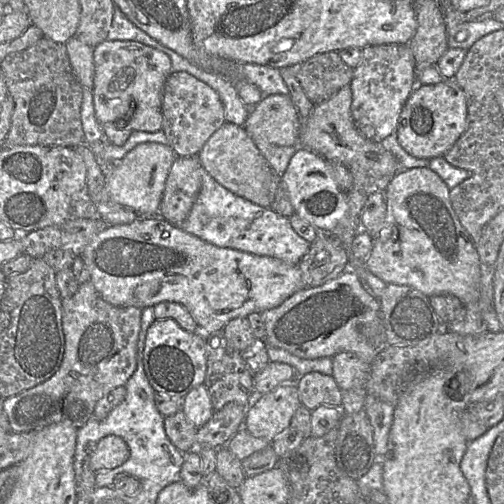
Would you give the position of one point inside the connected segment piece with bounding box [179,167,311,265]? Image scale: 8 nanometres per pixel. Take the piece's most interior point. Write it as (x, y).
(218, 216)

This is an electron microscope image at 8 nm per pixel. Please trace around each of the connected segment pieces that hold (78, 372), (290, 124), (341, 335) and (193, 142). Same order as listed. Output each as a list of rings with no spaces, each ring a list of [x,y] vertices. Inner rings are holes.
[[[90,280],[79,284],[76,293],[71,298],[62,299],[61,304],[65,350],[60,367],[46,381],[3,401],[3,411],[14,433],[34,432],[57,423],[82,428],[91,418],[98,400],[110,390],[124,386],[136,369],[142,313],[140,308],[111,305],[101,297]]]
[[[273,94],[254,107],[243,128],[253,141],[300,147],[300,121],[290,96]]]
[[[349,268],[323,285],[295,292],[277,307],[262,311],[260,316],[266,328],[265,341],[267,346],[287,350],[300,358],[332,358],[339,352],[349,351],[355,353],[364,362],[371,364],[381,349],[374,348],[360,332],[360,327],[363,324],[380,317],[380,302],[372,293],[363,288],[357,274]]]
[[[172,72],[166,80],[162,115],[162,129],[177,157],[197,155],[208,139],[226,122],[218,93],[187,72]]]

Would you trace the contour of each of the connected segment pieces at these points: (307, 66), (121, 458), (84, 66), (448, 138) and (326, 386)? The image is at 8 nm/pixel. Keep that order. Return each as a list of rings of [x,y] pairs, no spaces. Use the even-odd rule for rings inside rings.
[[[324,52],[293,67],[293,73],[306,96],[314,104],[332,98],[341,88],[349,85],[354,69],[347,66],[339,52]]]
[[[108,435],[98,442],[90,455],[89,466],[94,472],[113,469],[126,462],[129,454],[129,448],[121,437]]]
[[[72,37],[66,43],[73,72],[82,87],[91,89],[94,85],[95,65],[93,59],[93,47],[88,46],[76,37]]]
[[[454,80],[436,85],[417,85],[401,112],[398,143],[411,156],[431,160],[442,157],[468,127],[466,97]]]
[[[310,372],[299,376],[296,387],[301,404],[309,410],[325,406],[341,406],[342,392],[331,375]]]

